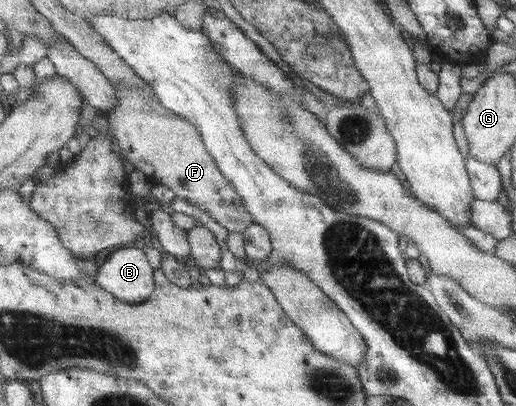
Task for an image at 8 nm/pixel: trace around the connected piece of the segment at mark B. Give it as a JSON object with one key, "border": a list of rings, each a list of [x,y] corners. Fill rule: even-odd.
{"border":[[[130,246],[120,248],[108,255],[106,261],[99,267],[95,281],[117,298],[131,304],[140,304],[152,297],[155,292],[155,269],[150,267],[150,261],[142,248]]]}

